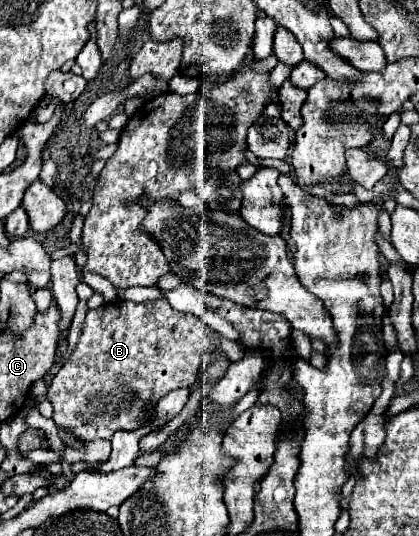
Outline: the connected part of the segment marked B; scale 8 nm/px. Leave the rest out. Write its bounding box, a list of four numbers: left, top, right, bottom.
[46,298,222,444]

